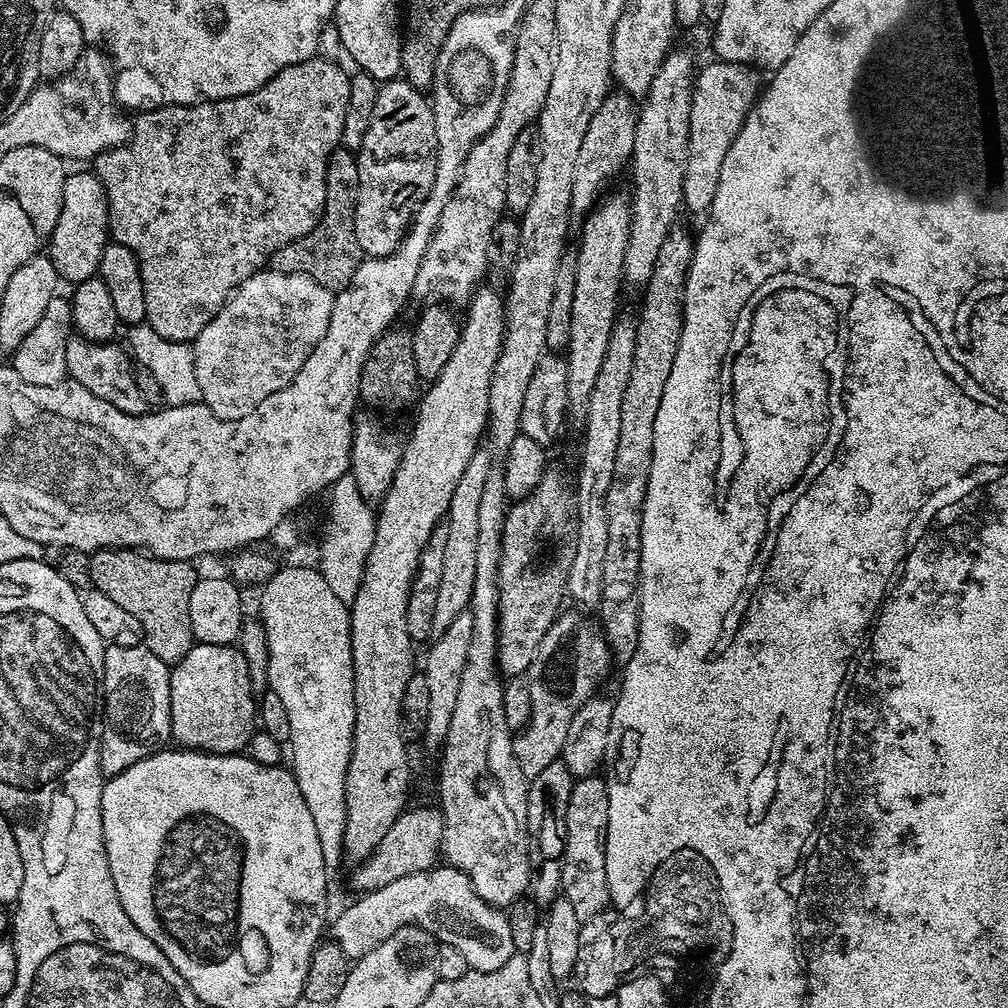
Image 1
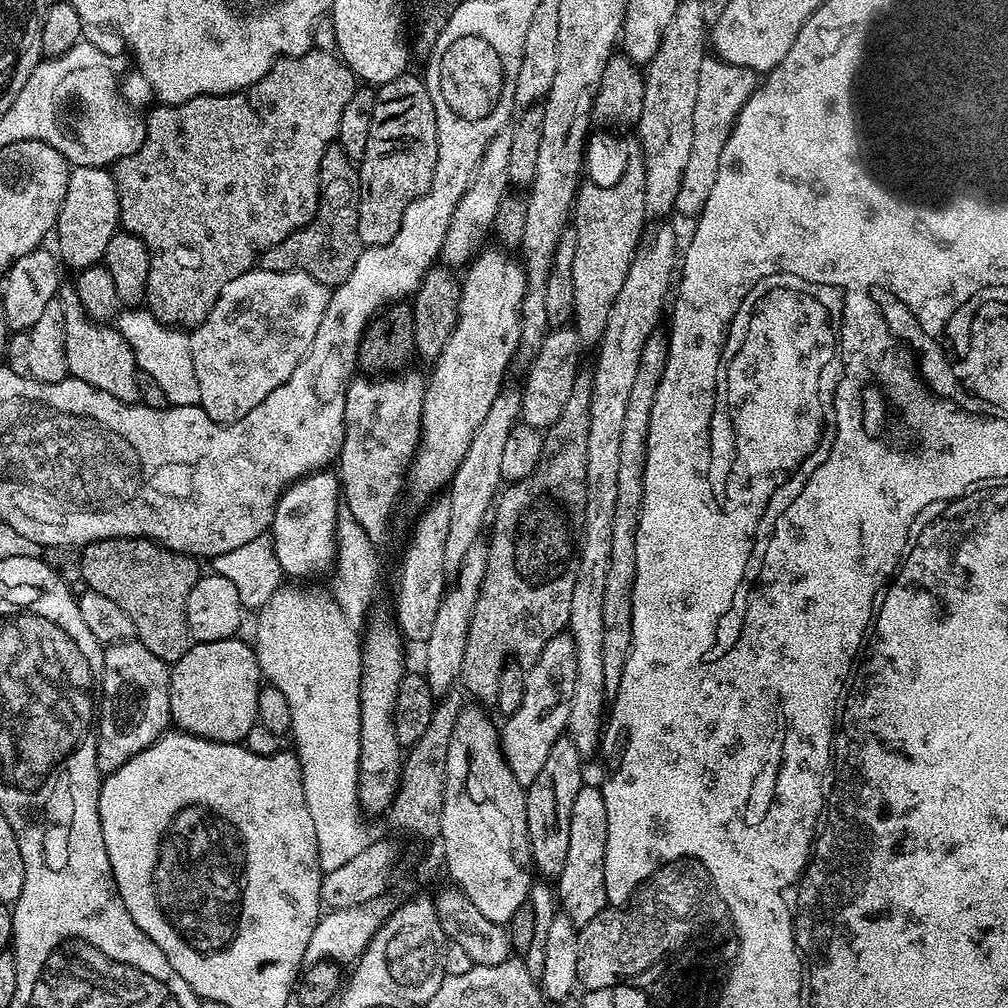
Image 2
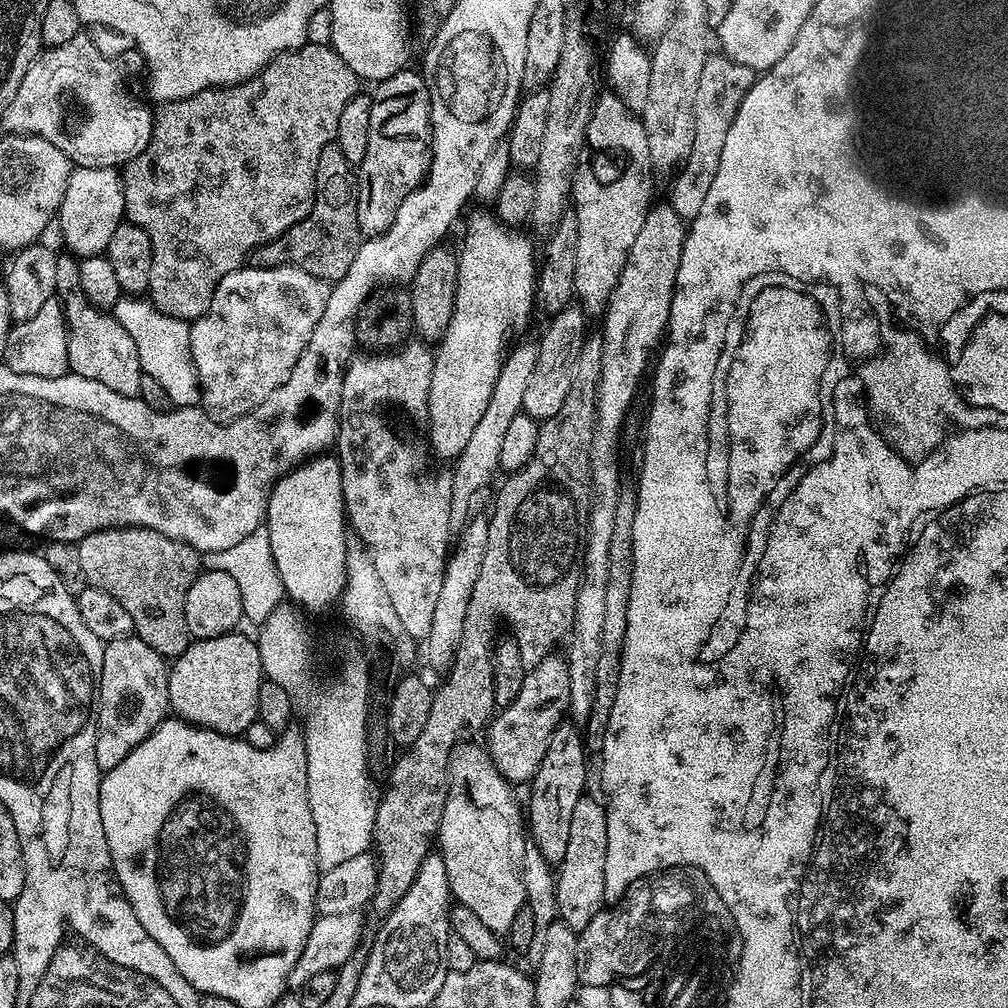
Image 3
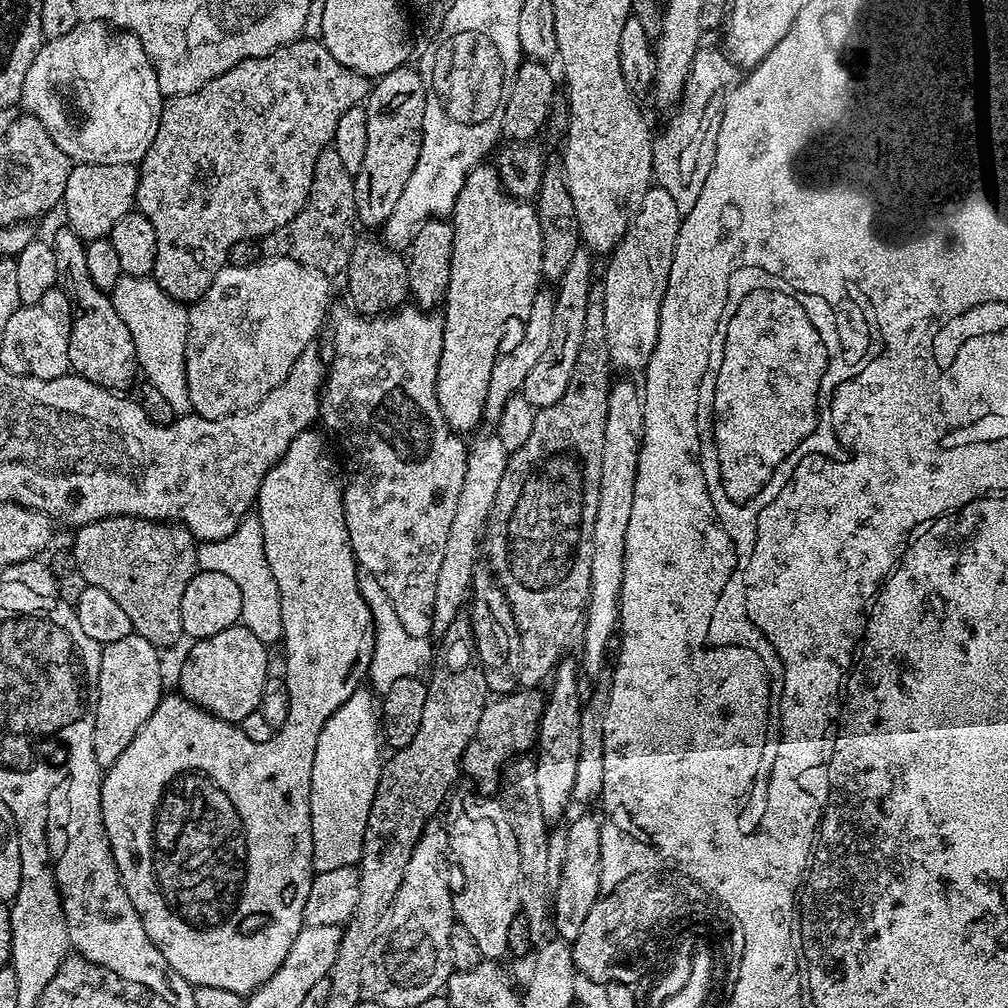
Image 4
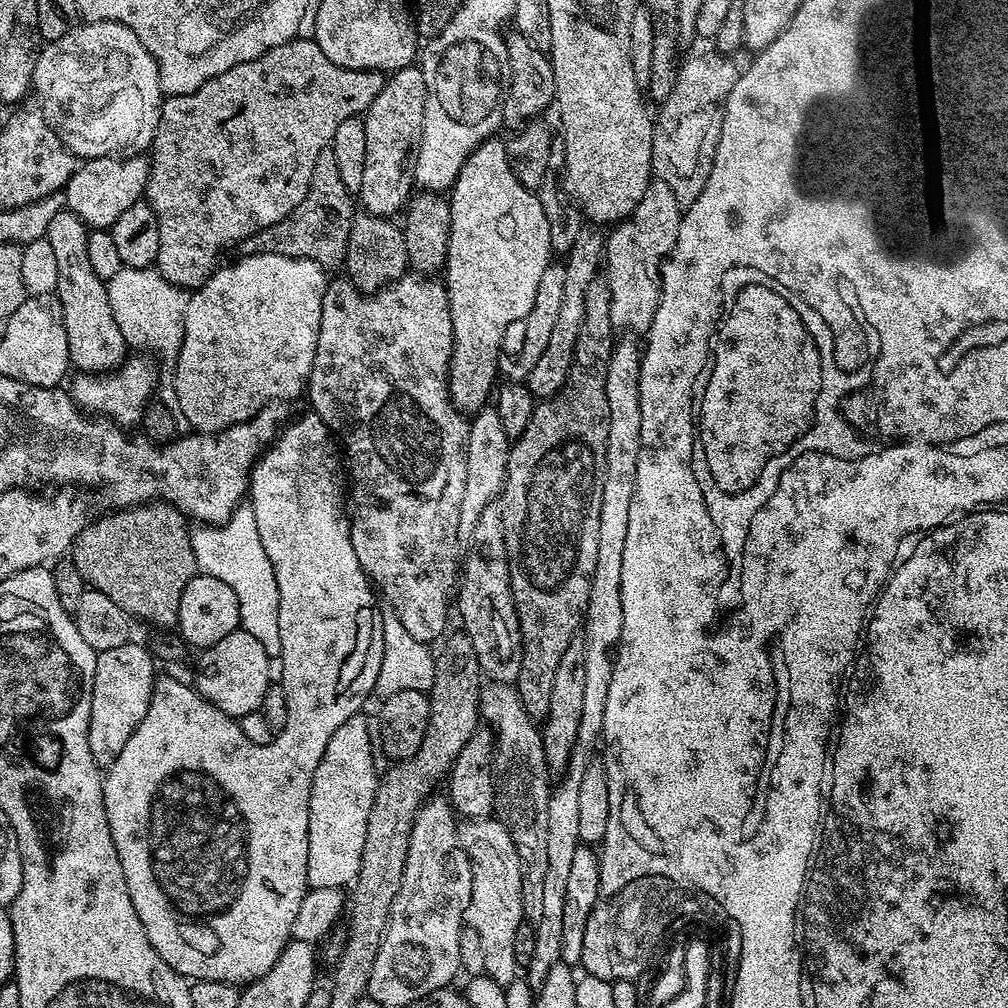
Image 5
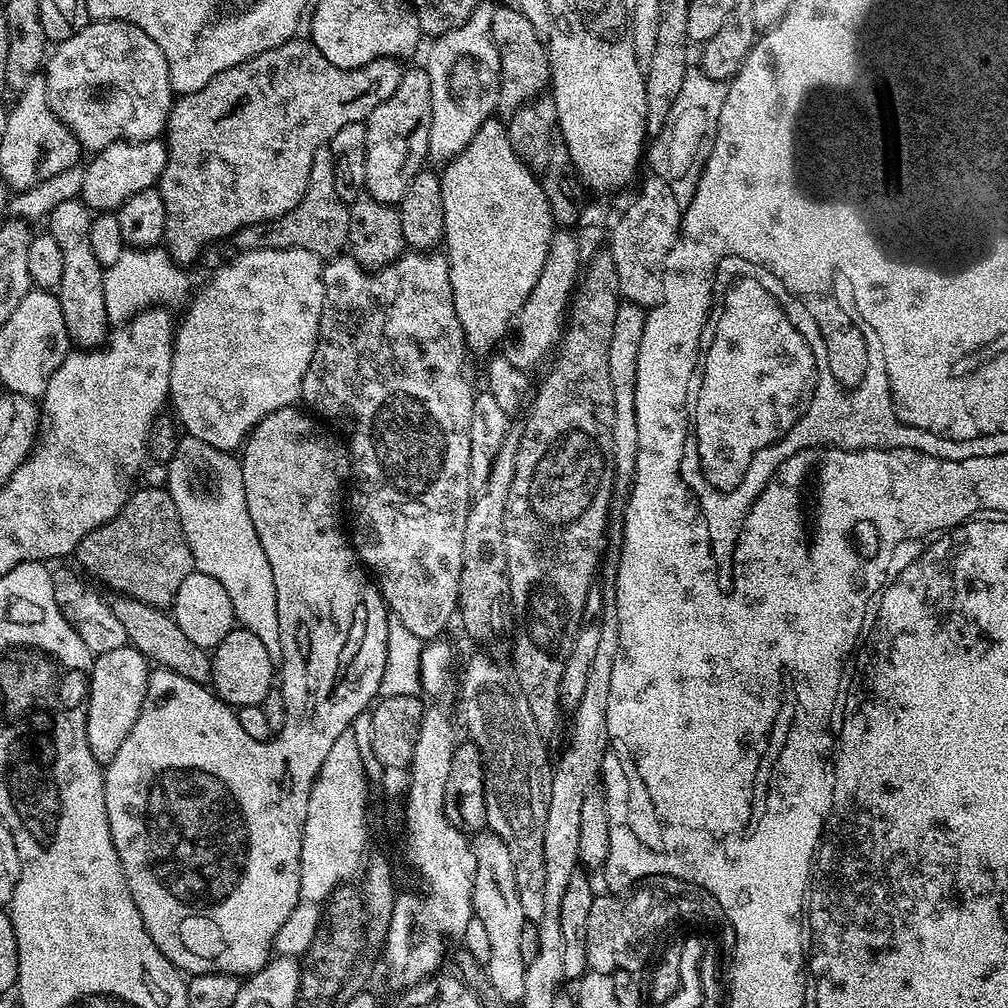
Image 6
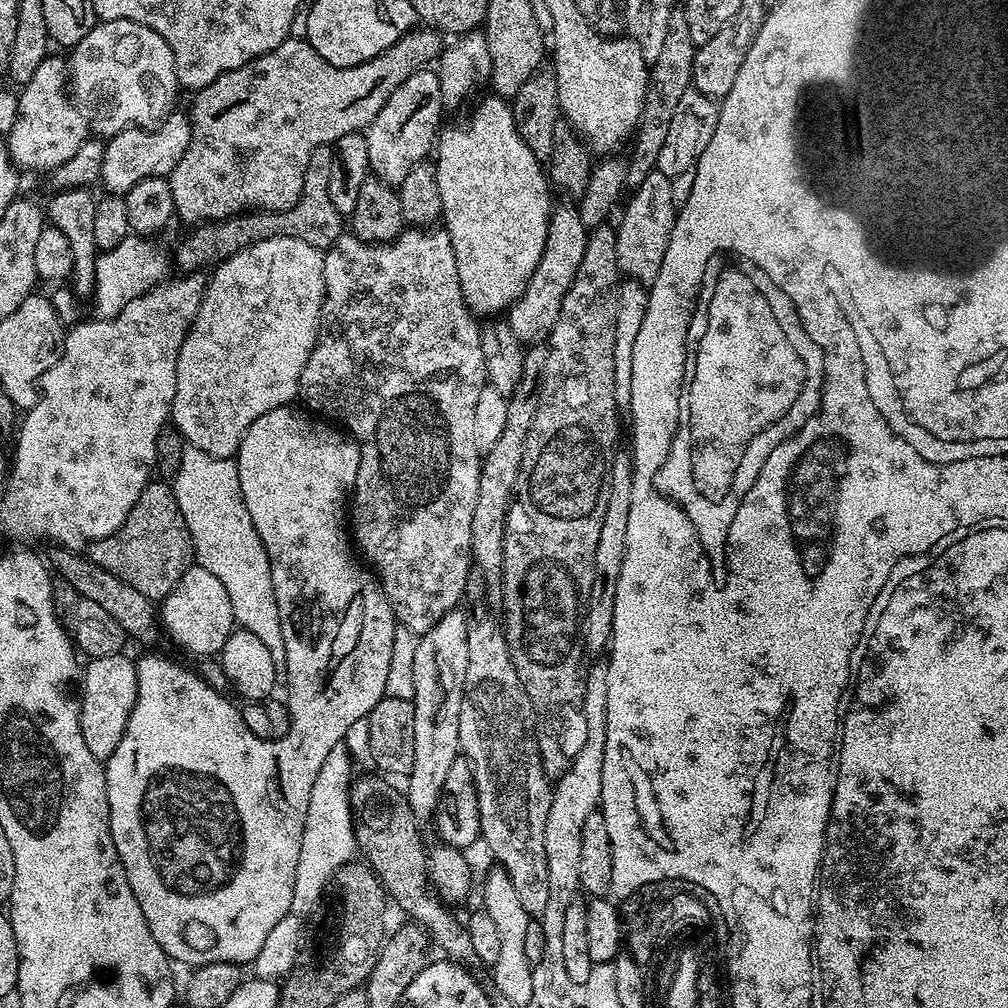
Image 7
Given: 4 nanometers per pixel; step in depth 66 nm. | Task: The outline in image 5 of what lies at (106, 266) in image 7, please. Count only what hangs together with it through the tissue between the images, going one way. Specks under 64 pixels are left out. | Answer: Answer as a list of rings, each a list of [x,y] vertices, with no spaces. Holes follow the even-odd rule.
[[[121,267],[107,282],[107,298],[114,320],[131,347],[144,346],[165,354],[169,360],[179,355],[185,334],[186,309],[190,294],[174,286],[157,269]]]

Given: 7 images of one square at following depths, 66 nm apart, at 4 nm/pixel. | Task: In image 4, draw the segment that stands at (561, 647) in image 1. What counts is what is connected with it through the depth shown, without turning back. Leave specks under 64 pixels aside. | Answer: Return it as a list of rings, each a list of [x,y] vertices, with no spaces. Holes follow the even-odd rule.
[[[517,690],[493,701],[493,704],[492,701],[485,703],[482,718],[478,718],[478,730],[472,741],[468,743],[468,749],[464,751],[462,772],[465,777],[473,776],[476,780],[494,779],[495,781],[501,766],[527,753],[528,747],[531,749],[537,743],[537,732],[545,705],[543,695]],[[496,767],[498,767],[497,772]]]

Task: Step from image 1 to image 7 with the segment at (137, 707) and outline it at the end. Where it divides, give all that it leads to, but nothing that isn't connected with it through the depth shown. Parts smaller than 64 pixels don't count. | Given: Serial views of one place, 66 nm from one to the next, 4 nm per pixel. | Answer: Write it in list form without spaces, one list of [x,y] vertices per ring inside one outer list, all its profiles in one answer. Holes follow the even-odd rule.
[[[117,654],[115,656],[107,656],[106,658],[98,658],[97,660],[89,659],[87,661],[88,669],[86,669],[85,672],[83,669],[82,683],[79,685],[79,688],[78,688],[78,699],[80,701],[80,725],[82,726],[82,738],[84,739],[84,741],[86,741],[86,747],[90,749],[90,754],[94,754],[94,758],[98,758],[102,762],[106,762],[108,759],[110,759],[110,757],[112,757],[112,755],[114,754],[114,750],[118,750],[118,742],[122,742],[122,734],[126,734],[126,722],[130,722],[130,714],[134,710],[134,702],[136,701],[136,691],[138,690],[138,678],[136,677],[136,665],[135,665],[135,663],[133,663],[133,661],[131,659],[128,661],[126,657],[127,657],[127,655]]]

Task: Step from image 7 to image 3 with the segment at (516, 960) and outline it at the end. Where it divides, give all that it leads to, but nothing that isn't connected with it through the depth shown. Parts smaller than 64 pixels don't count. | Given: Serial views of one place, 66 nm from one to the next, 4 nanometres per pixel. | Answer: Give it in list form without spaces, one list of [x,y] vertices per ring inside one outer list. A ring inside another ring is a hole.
[[[460,755],[452,758],[446,810],[442,810],[438,833],[438,851],[446,862],[448,890],[455,903],[470,910],[486,931],[507,934],[514,914],[526,904],[524,875],[520,873],[526,847],[522,812],[512,801],[509,781],[501,776],[491,759],[475,760]]]

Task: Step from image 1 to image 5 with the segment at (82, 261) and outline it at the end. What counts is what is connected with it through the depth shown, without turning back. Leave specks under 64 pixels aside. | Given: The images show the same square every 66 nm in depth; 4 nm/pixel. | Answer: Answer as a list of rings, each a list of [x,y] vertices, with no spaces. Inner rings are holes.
[[[147,155],[139,156],[103,156],[93,160],[83,161],[68,179],[66,189],[67,211],[87,224],[92,230],[111,229],[118,217],[130,206],[141,203],[144,188],[148,185],[148,166],[150,160]]]

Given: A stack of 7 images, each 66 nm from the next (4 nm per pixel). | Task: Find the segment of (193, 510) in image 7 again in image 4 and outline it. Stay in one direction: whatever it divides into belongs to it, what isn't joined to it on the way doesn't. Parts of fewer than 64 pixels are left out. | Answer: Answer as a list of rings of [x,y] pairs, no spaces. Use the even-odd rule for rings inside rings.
[[[259,515],[245,516],[244,521],[234,530],[234,534],[226,538],[201,543],[196,550],[196,562],[199,571],[222,574],[231,587],[232,584],[236,587],[236,592],[240,595],[239,623],[250,636],[265,646],[281,643],[284,631],[280,621],[282,598],[278,594],[278,582],[274,582],[270,562],[266,562],[264,535]]]

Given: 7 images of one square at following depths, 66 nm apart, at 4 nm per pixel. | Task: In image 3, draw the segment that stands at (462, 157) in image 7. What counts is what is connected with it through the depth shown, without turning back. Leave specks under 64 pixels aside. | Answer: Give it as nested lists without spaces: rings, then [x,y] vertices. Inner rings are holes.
[[[476,212],[468,220],[468,225],[464,228],[464,241],[458,247],[458,282],[456,283],[456,293],[454,294],[454,314],[450,318],[450,326],[445,330],[444,335],[438,341],[438,347],[435,349],[432,358],[432,373],[430,374],[430,398],[428,399],[428,438],[430,448],[433,453],[440,456],[449,456],[455,458],[460,455],[462,450],[466,450],[466,442],[470,439],[470,434],[474,426],[478,426],[478,421],[482,418],[482,413],[486,411],[486,406],[490,402],[490,394],[494,394],[494,382],[498,382],[500,366],[504,362],[506,347],[504,348],[504,339],[508,336],[508,331],[512,327],[524,328],[528,324],[528,314],[534,310],[534,297],[536,295],[536,273],[538,271],[538,252],[532,249],[532,240],[528,236],[520,233],[519,227],[504,224],[500,217],[488,212]]]

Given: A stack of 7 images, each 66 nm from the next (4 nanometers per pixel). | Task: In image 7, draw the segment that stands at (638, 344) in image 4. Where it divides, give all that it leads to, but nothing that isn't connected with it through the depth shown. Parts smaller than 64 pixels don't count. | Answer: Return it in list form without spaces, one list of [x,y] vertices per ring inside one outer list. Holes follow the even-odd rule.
[[[659,170],[646,175],[642,184],[638,185],[631,195],[628,205],[627,200],[623,205],[624,217],[616,228],[618,266],[627,279],[651,286],[658,278],[658,270],[662,270],[662,258],[666,254],[666,246],[674,230],[678,206],[672,197],[670,178],[666,178],[666,174]]]

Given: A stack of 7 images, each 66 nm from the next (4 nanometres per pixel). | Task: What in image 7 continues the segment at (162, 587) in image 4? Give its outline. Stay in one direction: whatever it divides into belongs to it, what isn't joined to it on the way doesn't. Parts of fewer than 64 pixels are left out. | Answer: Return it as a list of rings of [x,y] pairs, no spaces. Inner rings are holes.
[[[160,478],[148,483],[138,502],[134,502],[134,510],[130,510],[124,525],[114,534],[89,544],[86,555],[103,570],[134,586],[149,600],[163,601],[170,590],[174,590],[182,574],[186,574],[194,564],[192,536],[182,518],[182,510],[178,510],[171,483]]]

